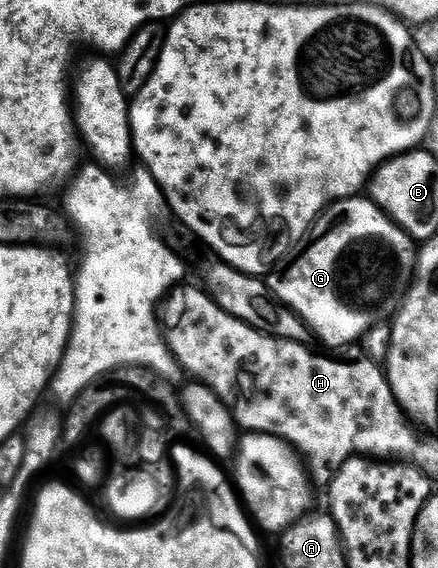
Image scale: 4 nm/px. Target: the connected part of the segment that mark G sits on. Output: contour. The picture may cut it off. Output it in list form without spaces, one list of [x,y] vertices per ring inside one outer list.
[[[365,195],[347,197],[333,202],[317,218],[296,256],[284,267],[272,270],[267,284],[274,298],[289,306],[316,336],[318,333],[329,345],[349,345],[364,333],[371,332],[380,321],[388,322],[397,313],[414,281],[418,252],[413,238],[402,231],[372,199]]]

